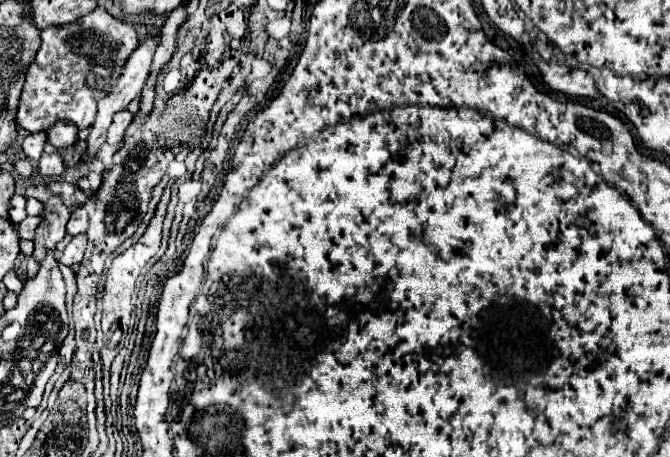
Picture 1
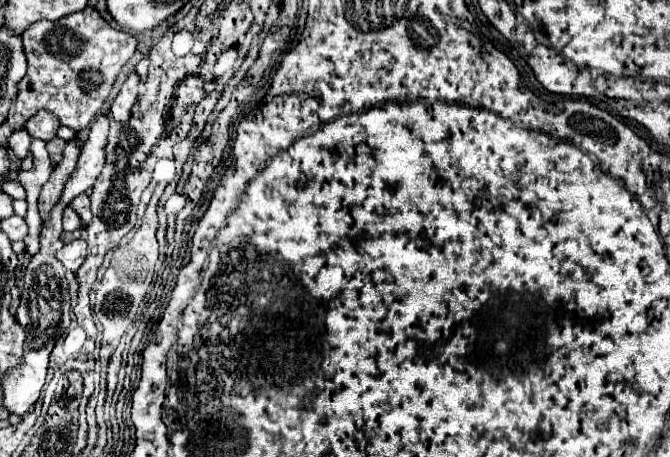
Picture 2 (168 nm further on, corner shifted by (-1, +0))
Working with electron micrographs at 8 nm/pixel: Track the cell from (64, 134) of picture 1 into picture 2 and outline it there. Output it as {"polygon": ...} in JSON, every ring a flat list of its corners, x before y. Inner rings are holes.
{"polygon":[[42,110,38,114,34,114,34,118,30,118,30,122,26,122,26,132,32,134,32,138,40,138,44,142,52,140,56,136,56,130,58,130,60,122,58,118,54,118,54,114]]}

